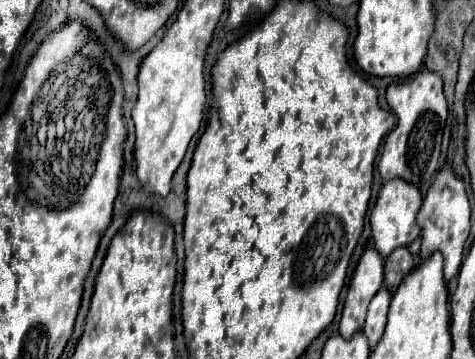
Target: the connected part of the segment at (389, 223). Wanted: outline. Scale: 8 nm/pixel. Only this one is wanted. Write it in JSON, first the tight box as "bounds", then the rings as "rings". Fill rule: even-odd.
{"bounds":[371,178,423,258],"rings":[[[395,178],[395,180],[383,184],[383,188],[379,192],[379,198],[377,198],[377,204],[375,204],[375,210],[371,214],[373,242],[375,242],[375,248],[379,250],[379,254],[383,258],[387,258],[399,246],[409,246],[419,236],[421,228],[415,222],[415,214],[421,206],[421,200],[423,198],[421,198],[419,188],[409,184],[409,182],[403,182],[399,178]]]}

